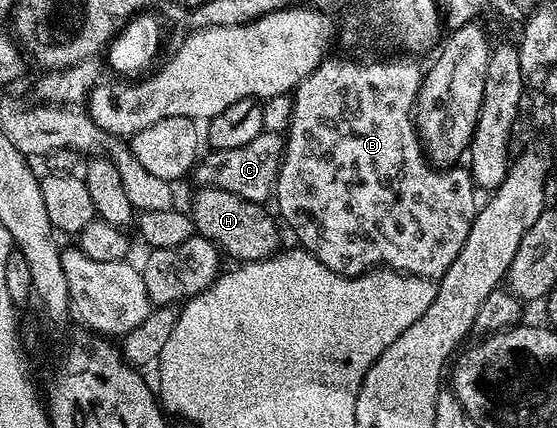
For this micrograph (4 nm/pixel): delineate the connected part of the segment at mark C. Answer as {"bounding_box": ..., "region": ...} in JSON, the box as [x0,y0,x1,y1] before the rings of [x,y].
{"bounding_box":[193,132,284,203],"region":[[[264,132],[257,136],[257,140],[249,140],[249,144],[241,148],[211,150],[208,158],[200,166],[198,163],[194,167],[193,178],[199,181],[200,187],[216,186],[250,202],[266,203],[272,197],[275,188],[275,177],[279,171],[279,160],[283,156],[284,145],[283,134]]]}

